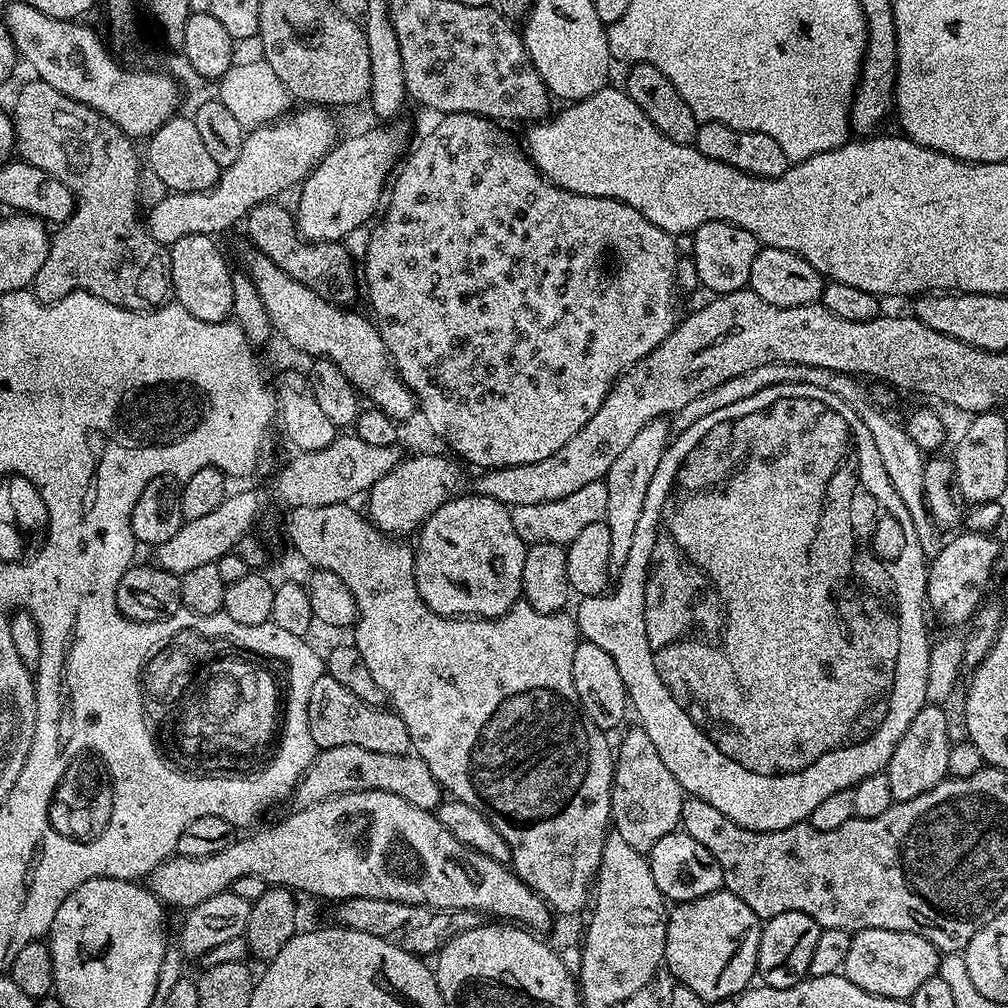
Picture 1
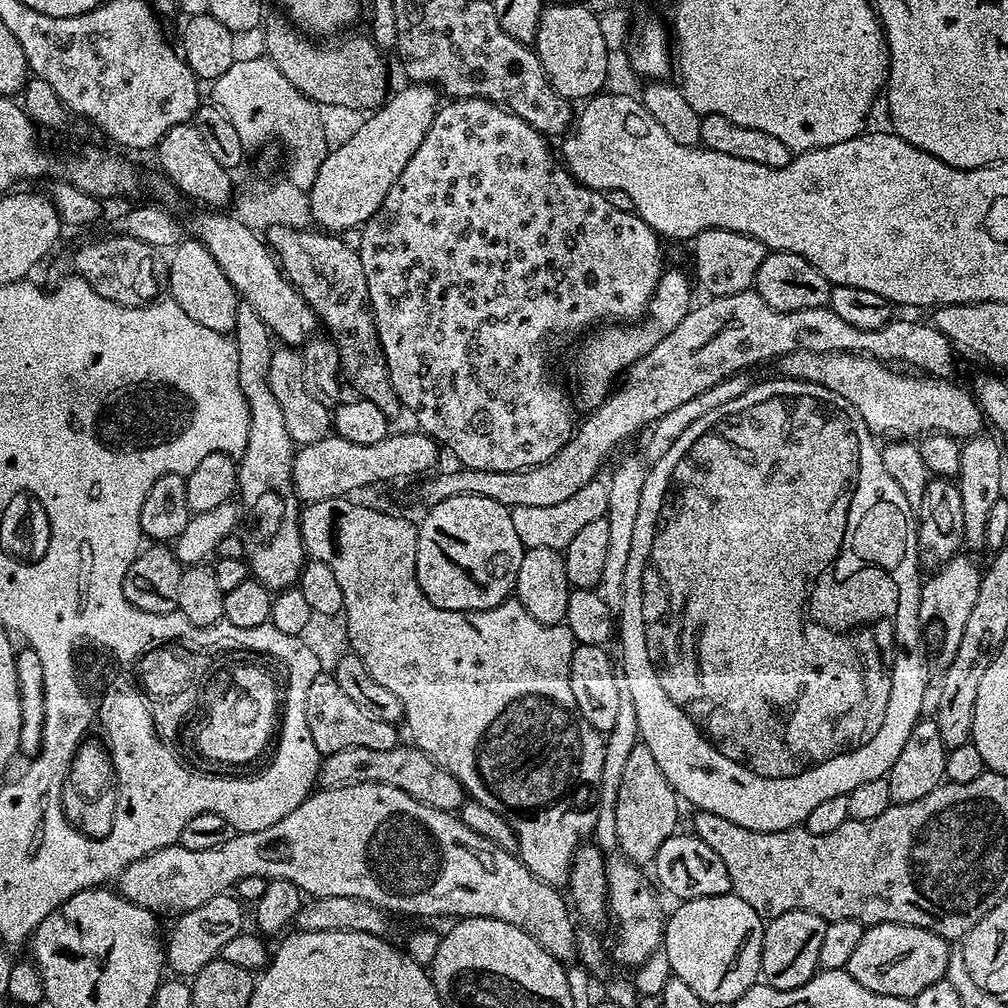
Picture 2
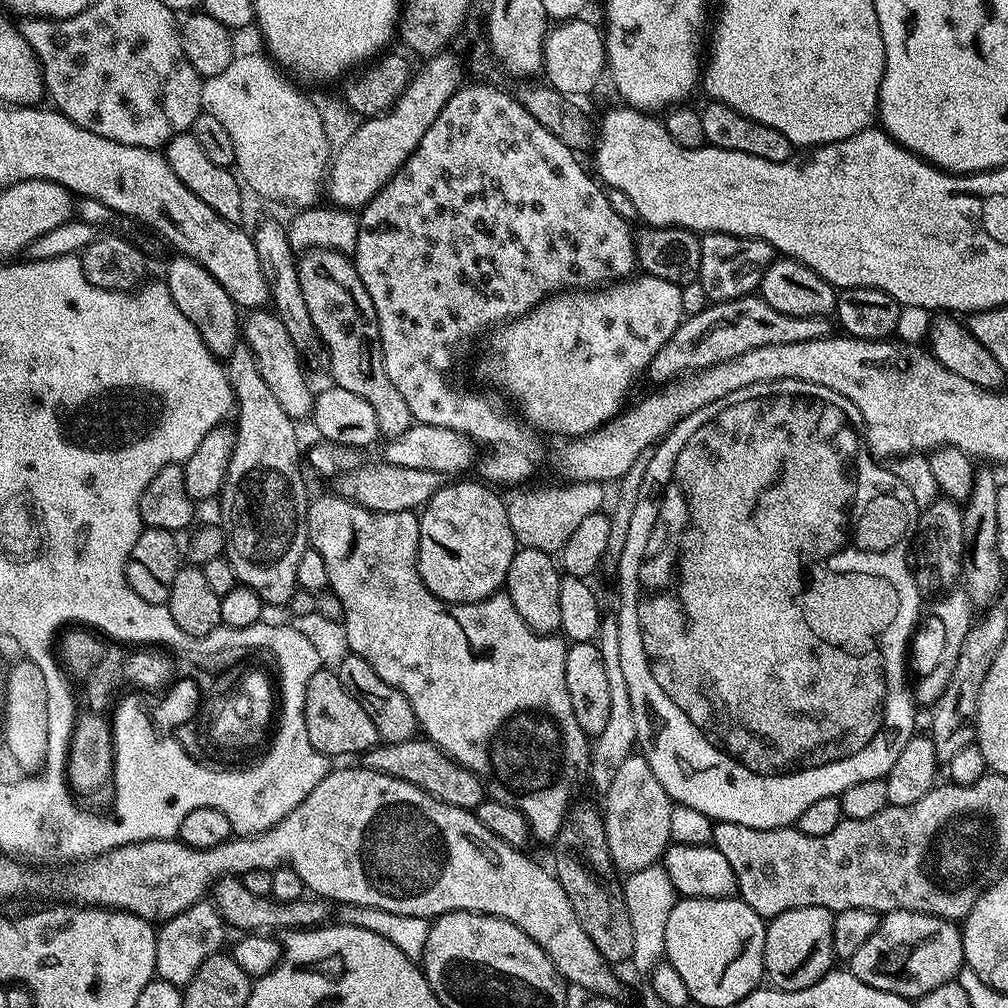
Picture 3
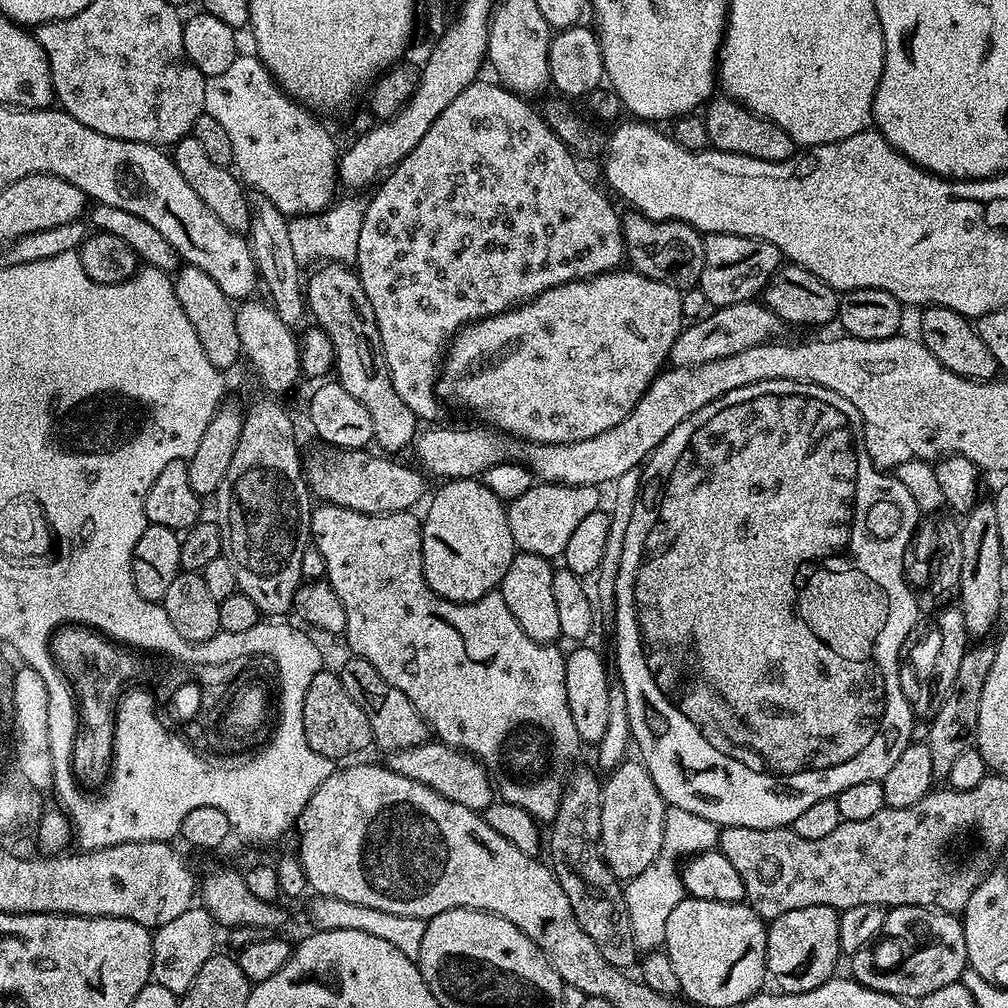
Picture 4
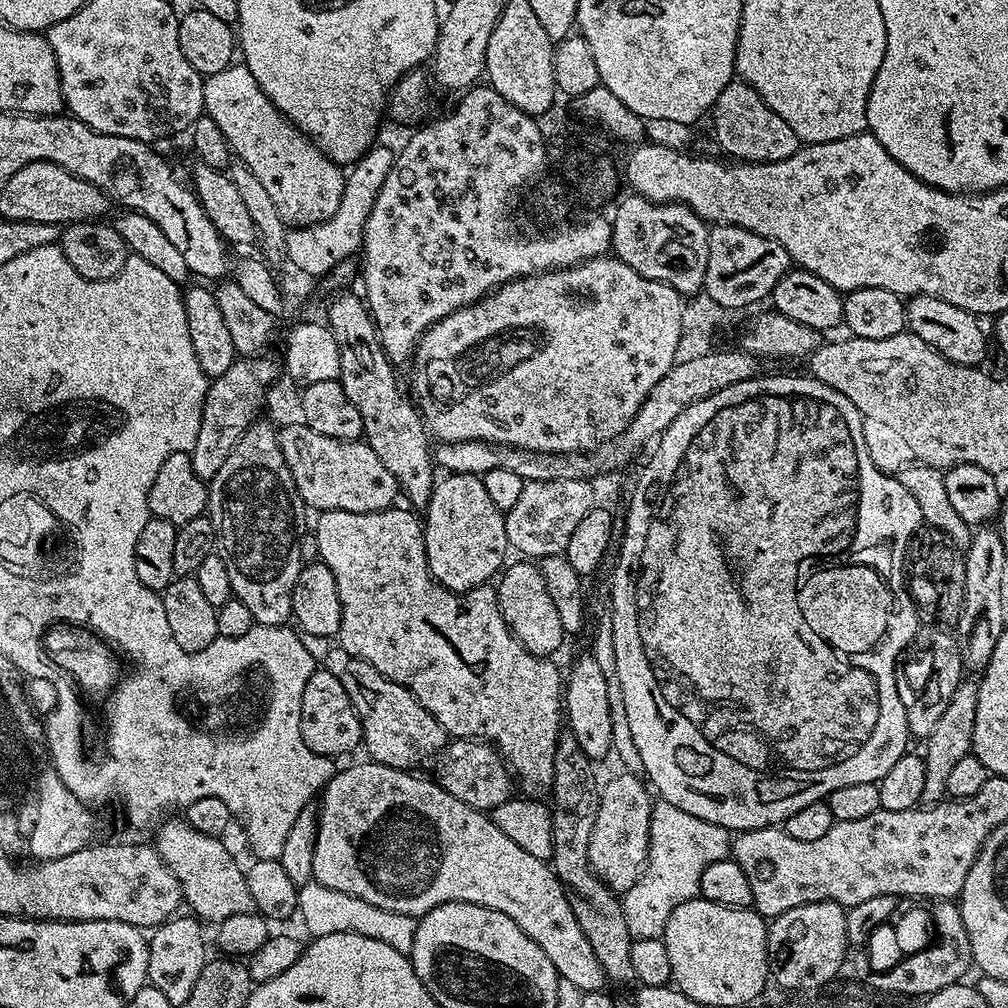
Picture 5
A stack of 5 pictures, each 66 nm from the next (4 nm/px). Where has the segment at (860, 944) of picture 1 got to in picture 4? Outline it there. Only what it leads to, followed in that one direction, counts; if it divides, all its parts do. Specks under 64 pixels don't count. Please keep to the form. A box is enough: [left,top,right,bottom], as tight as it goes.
[850,911,968,1002]

